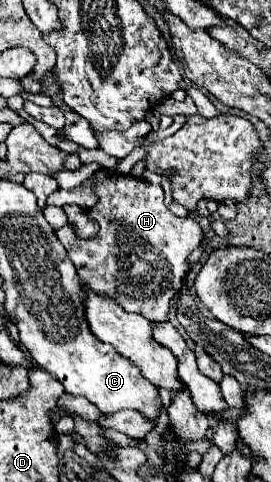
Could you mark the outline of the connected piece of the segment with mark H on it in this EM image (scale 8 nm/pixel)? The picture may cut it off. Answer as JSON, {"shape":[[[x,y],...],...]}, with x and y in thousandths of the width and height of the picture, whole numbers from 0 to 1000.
{"shape":[[[343,359],[343,376],[365,417],[314,442],[328,446],[328,454],[358,459],[373,475],[343,496],[299,496],[292,488],[277,488],[269,467],[247,463],[232,475],[210,479],[225,508],[247,517],[255,537],[277,546],[299,583],[343,608],[424,620],[469,649],[513,649],[550,666],[624,666],[631,624],[646,620],[646,612],[661,612],[675,583],[697,566],[697,529],[749,504],[742,467],[705,450],[661,454],[631,446],[601,417],[601,392],[535,371],[498,371],[491,363],[446,359],[358,367]]]}

